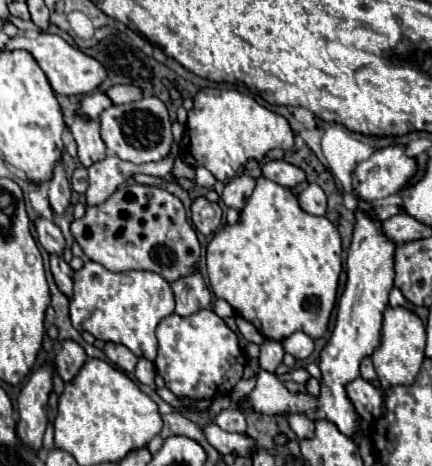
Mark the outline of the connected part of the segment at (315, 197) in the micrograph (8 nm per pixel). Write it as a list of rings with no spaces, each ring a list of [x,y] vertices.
[[[309,183],[299,195],[297,195],[299,207],[311,215],[325,215],[327,209],[327,197],[321,191],[317,183]]]

